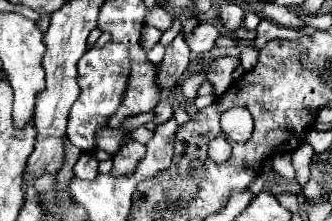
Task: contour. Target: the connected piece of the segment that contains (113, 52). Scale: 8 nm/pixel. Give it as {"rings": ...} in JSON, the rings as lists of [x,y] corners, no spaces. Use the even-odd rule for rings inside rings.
{"rings":[[[114,40],[106,42],[104,46],[90,46],[78,60],[78,84],[82,84],[82,96],[78,98],[78,104],[74,104],[74,108],[70,110],[68,140],[76,148],[80,148],[80,152],[98,150],[96,132],[102,130],[110,116],[114,116],[114,112],[118,110],[128,88],[128,76],[130,76],[128,46]]]}

